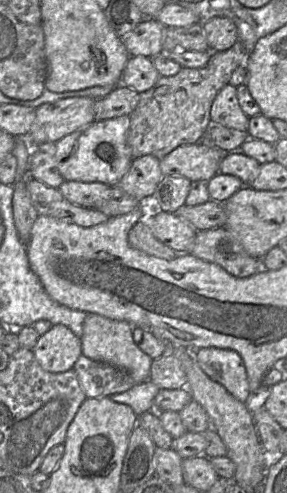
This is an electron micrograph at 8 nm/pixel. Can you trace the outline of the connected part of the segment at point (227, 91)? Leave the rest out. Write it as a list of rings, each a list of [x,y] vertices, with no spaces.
[[[229,83],[226,84],[218,92],[211,106],[211,124],[246,132],[249,119],[238,102],[237,87]]]

